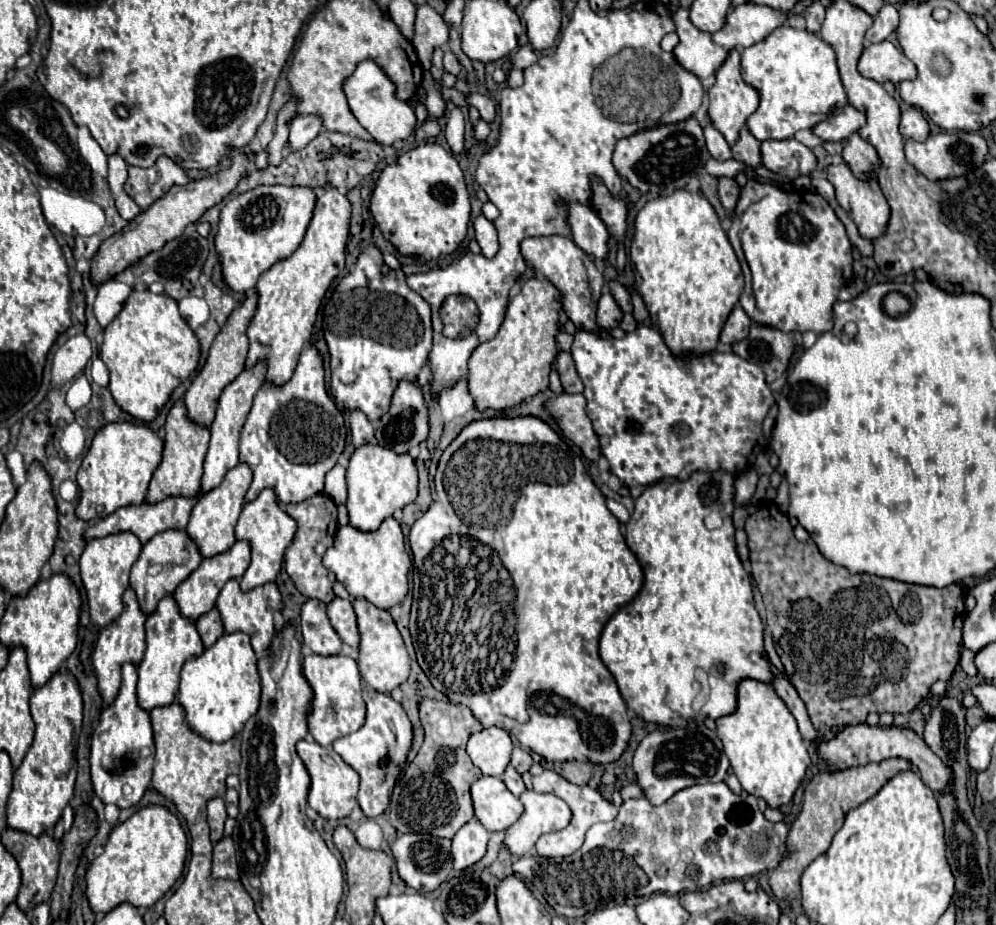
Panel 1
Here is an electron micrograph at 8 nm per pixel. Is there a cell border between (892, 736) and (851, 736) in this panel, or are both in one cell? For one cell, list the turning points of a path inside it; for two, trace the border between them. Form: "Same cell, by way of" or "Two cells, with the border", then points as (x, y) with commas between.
Same cell, by way of (871, 738)

